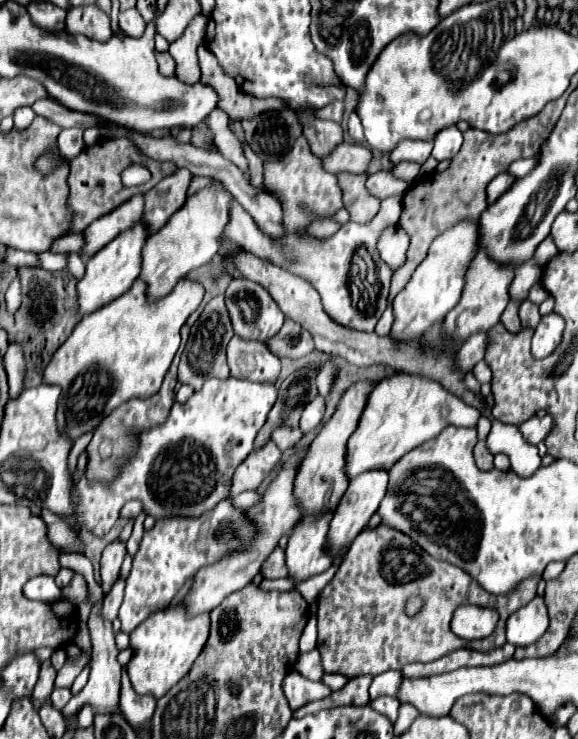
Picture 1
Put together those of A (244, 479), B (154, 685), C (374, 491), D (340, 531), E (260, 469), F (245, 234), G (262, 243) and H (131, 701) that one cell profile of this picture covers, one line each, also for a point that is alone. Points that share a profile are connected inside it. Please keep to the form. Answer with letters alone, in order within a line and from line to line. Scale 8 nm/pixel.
A E
B
C D
F G
H

